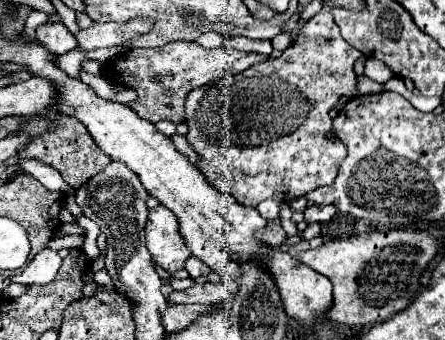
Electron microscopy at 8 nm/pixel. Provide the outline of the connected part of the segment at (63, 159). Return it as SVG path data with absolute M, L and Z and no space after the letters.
M66 115L66 119L56 117L56 123L58 123L56 131L46 133L38 139L32 139L26 147L20 147L18 153L20 157L34 157L34 159L40 159L42 163L56 167L62 173L64 181L74 189L78 189L84 183L88 183L98 171L102 171L112 159L104 155L104 151L94 143L94 139L88 135L88 129L78 119Z

